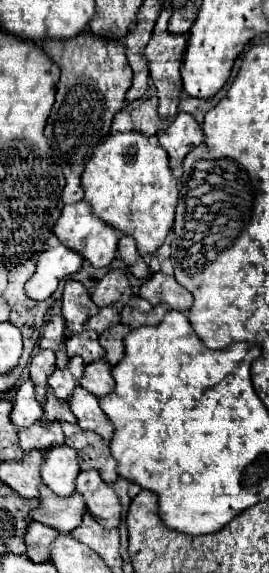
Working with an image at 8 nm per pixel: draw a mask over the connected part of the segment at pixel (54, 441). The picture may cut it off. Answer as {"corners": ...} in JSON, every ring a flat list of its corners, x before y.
{"corners":[[58,421,56,423,48,423,48,425,34,423,30,427,18,429,18,441,20,441,20,447,26,453,30,449,46,451,48,447,56,447,56,445,64,443,64,435,62,435,62,429,60,429]]}

